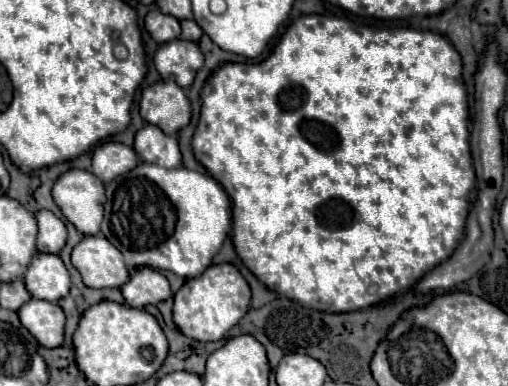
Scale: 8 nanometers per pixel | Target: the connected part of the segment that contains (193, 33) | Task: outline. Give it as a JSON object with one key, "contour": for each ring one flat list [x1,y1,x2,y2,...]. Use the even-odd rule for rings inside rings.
{"contour":[[184,19,184,21,180,21,180,25,182,25,182,35,180,35,180,39,190,39,192,43,198,43,198,41,200,41,202,29,196,25,196,21]]}

